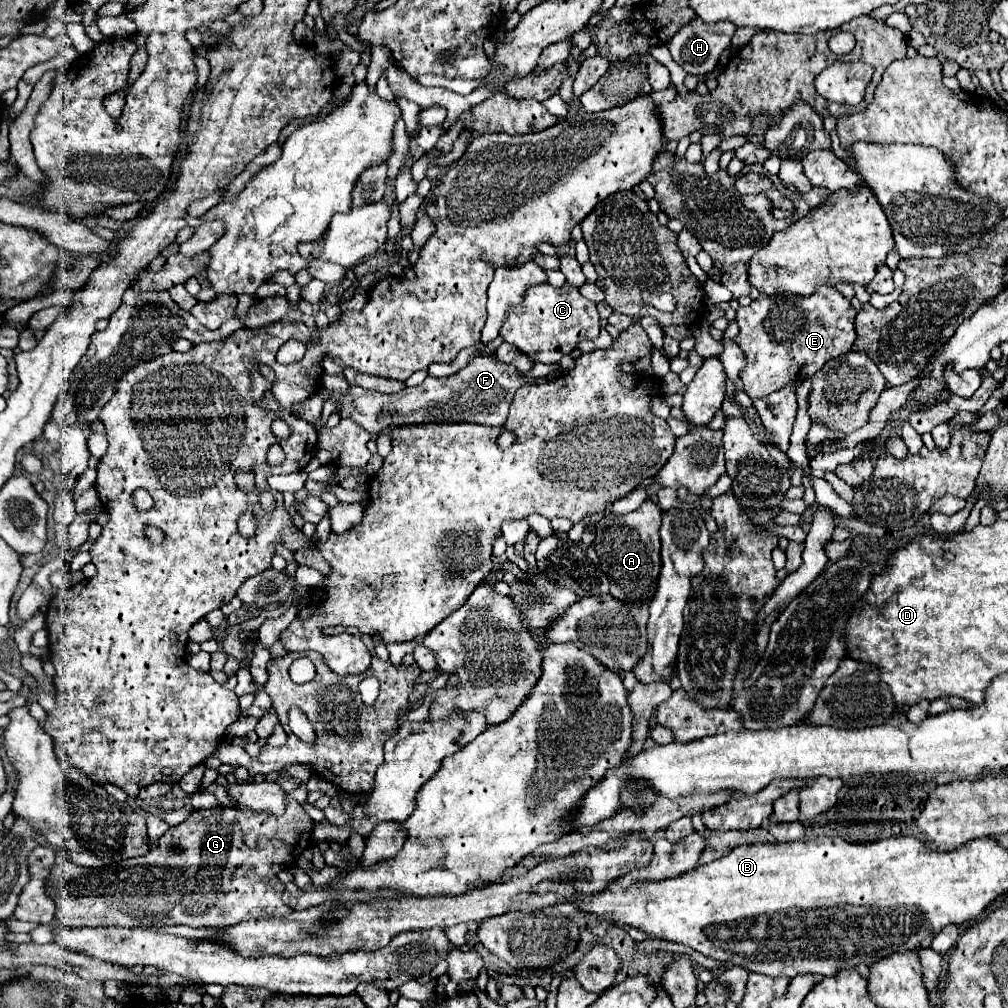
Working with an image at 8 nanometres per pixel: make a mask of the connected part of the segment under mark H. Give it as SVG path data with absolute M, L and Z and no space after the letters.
M694 18L668 40L668 50L688 74L704 76L716 68L722 52L730 48L734 34L736 24L732 22L708 24Z

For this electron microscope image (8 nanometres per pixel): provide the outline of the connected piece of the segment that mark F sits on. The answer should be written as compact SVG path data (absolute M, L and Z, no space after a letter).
M476 358L466 368L456 372L450 378L432 378L426 380L416 388L406 388L398 394L380 394L370 392L354 386L348 396L342 396L342 410L344 418L352 418L372 436L386 432L388 428L400 428L408 424L442 424L442 422L476 422L488 426L504 426L508 416L508 406L512 402L514 392L532 380L522 378L522 374L496 358Z

